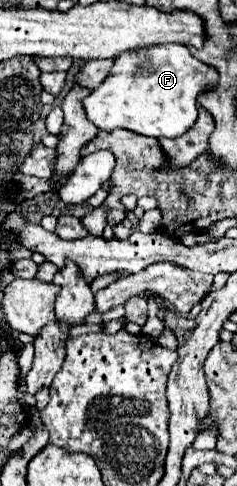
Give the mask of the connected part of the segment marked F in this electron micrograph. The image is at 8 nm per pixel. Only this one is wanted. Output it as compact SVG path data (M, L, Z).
M155 45L147 49L135 49L119 55L109 77L85 97L87 117L103 131L123 127L147 137L181 137L197 121L197 97L217 85L217 71L211 65L205 65L199 59L193 59L185 45Z

